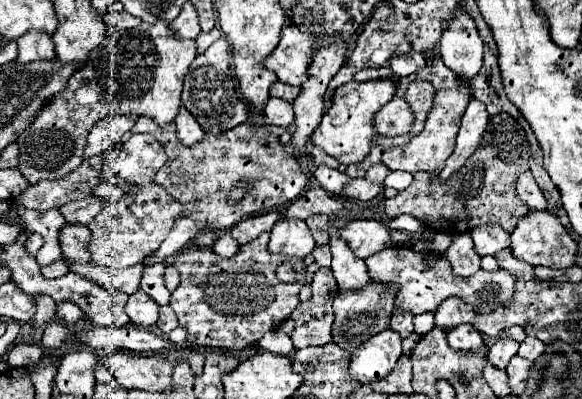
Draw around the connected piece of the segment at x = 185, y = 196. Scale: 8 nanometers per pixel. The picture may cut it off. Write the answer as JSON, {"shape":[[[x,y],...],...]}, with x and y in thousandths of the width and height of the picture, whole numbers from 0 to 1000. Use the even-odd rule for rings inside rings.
{"shape":[[[246,291],[225,321],[225,336],[232,331],[263,336],[287,381],[287,406],[266,436],[266,461],[280,466],[308,511],[318,511],[311,541],[349,556],[366,581],[393,576],[400,561],[421,551],[424,541],[442,541],[497,501],[507,501],[531,456],[527,436],[517,431],[507,391],[479,361],[479,331],[469,316],[438,316],[431,306],[418,306],[376,341],[363,341],[359,331],[342,361],[328,371],[304,351],[301,311],[277,321],[259,296]],[[404,461],[424,461],[428,471],[424,491],[418,491],[411,511],[397,511],[390,501],[390,481],[397,481]]]}

